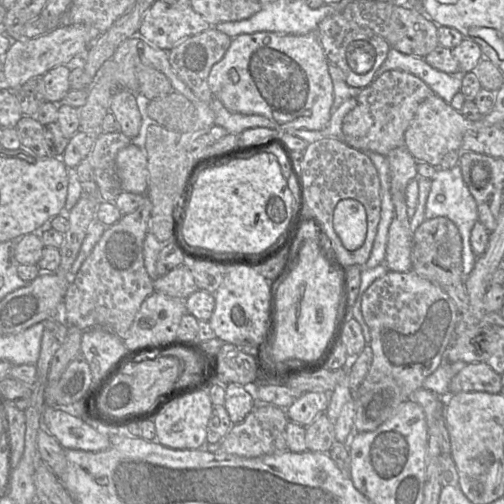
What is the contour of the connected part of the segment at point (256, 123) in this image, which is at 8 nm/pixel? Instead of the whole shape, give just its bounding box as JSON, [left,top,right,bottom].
[210,96,285,135]

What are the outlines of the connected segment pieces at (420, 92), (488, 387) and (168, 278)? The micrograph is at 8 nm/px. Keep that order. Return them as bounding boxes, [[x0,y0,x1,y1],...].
[[342,70,433,156],[449,363,502,395],[153,262,198,300]]

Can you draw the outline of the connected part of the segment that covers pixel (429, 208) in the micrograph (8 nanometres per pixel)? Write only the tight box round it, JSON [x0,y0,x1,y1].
[425,164,479,278]

